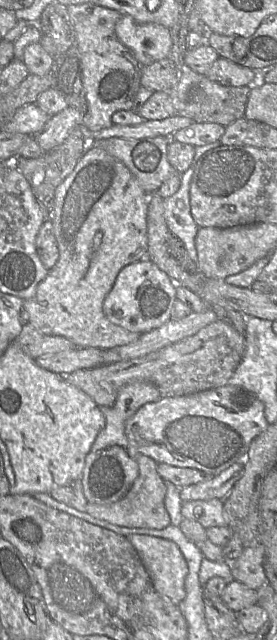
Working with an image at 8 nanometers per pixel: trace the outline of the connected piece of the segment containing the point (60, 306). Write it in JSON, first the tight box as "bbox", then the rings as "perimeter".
{"bbox":[25,146,149,350],"perimeter":[[[88,146],[73,172],[57,187],[50,214],[59,249],[59,259],[37,286],[35,295],[25,300],[25,321],[46,335],[63,336],[77,348],[101,350],[127,345],[141,334],[124,329],[109,321],[103,302],[116,278],[126,265],[148,258],[147,214],[149,195],[131,171],[99,146]]]}

